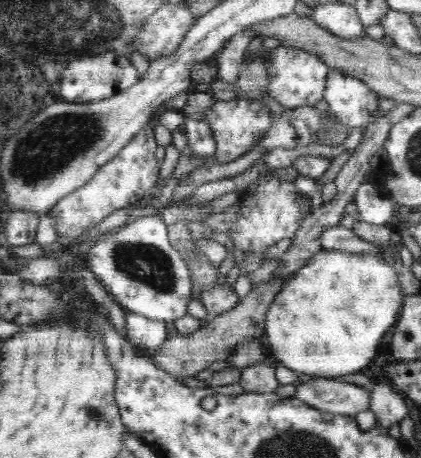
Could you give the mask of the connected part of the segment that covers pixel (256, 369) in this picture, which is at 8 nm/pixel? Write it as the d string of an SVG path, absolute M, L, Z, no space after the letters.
M272 361L253 363L241 370L238 382L245 393L275 393L281 386L275 376L275 365Z

